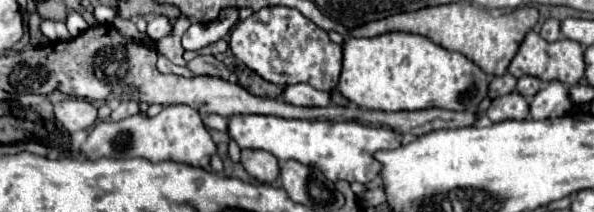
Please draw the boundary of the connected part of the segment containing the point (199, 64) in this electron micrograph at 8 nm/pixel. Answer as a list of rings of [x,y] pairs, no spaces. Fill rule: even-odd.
[[[201,55],[201,57],[195,57],[187,63],[187,67],[193,71],[193,75],[209,75],[209,77],[219,77],[219,79],[225,79],[229,81],[231,77],[231,71],[221,63],[217,61],[213,55]]]

